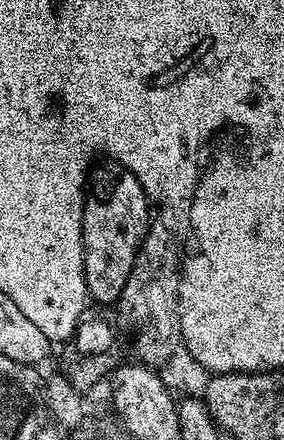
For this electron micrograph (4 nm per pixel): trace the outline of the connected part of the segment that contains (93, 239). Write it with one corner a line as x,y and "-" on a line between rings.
112,161
92,168
87,191
83,215
85,284
92,302
116,304
137,260
141,240
151,230
147,192
135,173

